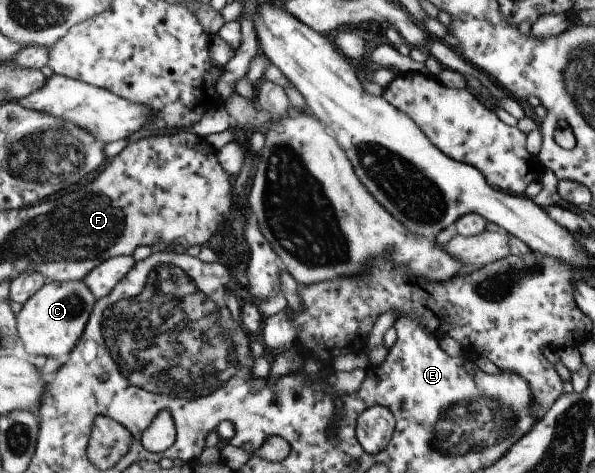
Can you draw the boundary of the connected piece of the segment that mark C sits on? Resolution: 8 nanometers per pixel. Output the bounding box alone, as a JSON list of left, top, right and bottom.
[17,280,97,358]

